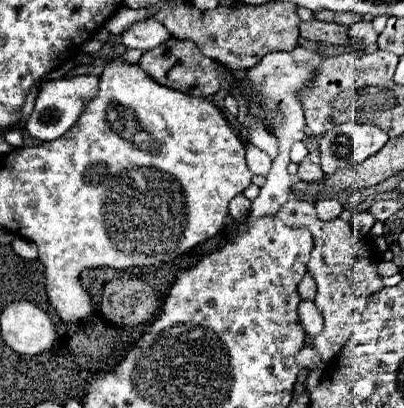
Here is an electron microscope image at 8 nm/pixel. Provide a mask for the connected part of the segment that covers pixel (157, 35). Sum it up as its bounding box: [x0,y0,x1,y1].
[121,18,171,50]

